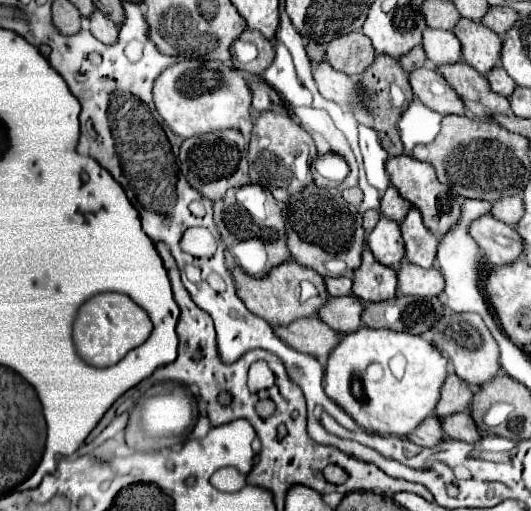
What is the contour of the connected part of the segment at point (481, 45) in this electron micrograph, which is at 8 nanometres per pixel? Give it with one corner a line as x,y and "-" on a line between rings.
461,19
453,33
459,37
463,45
463,59
481,75
487,75
487,71
499,65
503,41
483,23

